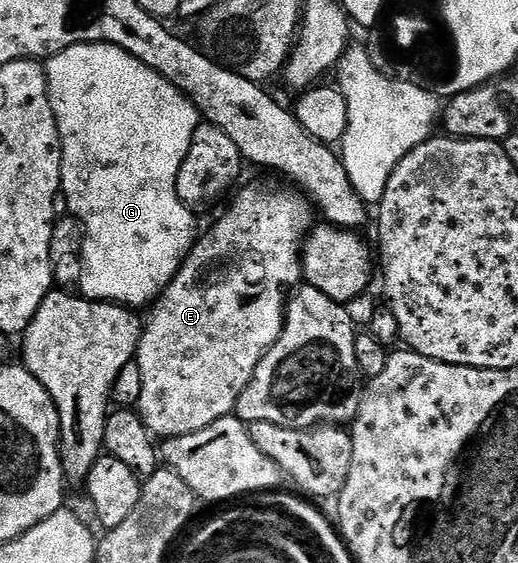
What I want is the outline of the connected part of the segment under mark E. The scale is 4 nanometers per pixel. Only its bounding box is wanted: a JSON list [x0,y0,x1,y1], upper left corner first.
[135,183,315,440]

